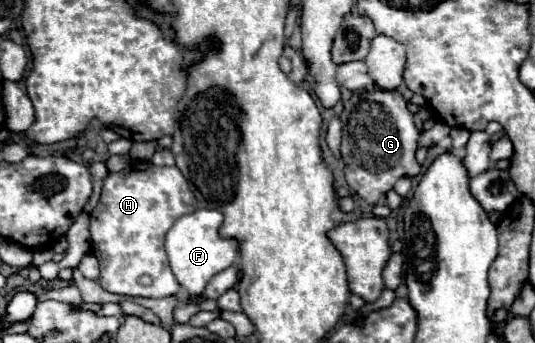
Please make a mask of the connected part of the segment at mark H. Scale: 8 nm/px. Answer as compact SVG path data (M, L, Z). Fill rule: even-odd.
M132 161L126 169L118 173L108 173L102 185L102 195L94 211L90 213L90 233L92 233L92 253L98 257L100 263L100 285L118 295L128 297L170 297L176 295L180 283L170 271L168 257L164 251L164 235L174 225L174 221L186 213L198 209L198 201L184 179L182 171L172 167L158 167L148 161Z

